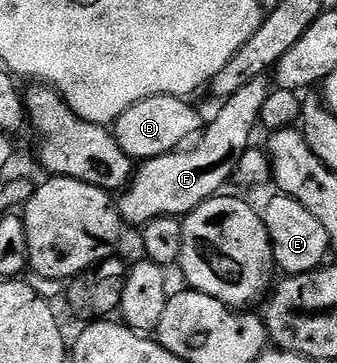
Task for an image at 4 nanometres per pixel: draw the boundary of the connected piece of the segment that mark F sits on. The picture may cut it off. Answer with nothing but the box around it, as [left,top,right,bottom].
[118,80,270,228]

